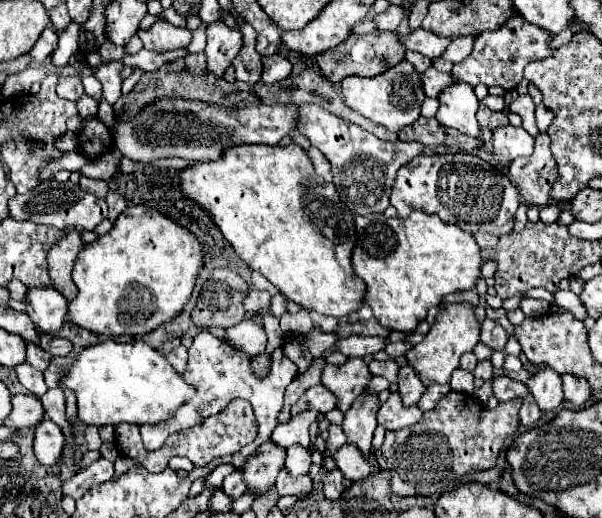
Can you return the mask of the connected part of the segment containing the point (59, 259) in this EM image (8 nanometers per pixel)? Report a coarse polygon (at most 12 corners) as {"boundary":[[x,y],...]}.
{"boundary":[[68,232],[48,252],[54,288],[72,300],[74,260],[84,248],[80,232]]}

